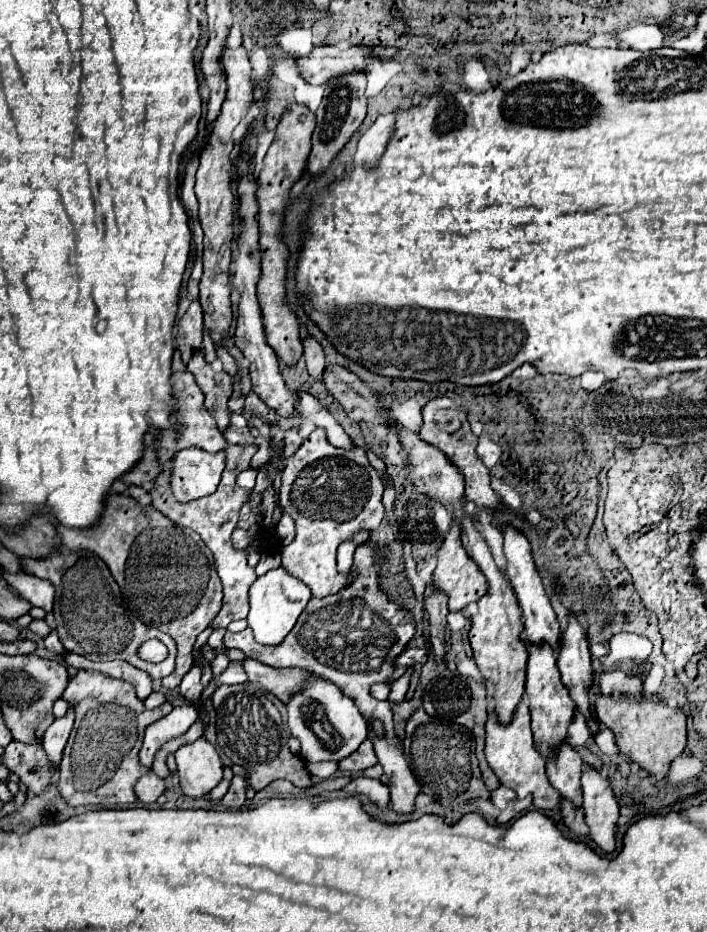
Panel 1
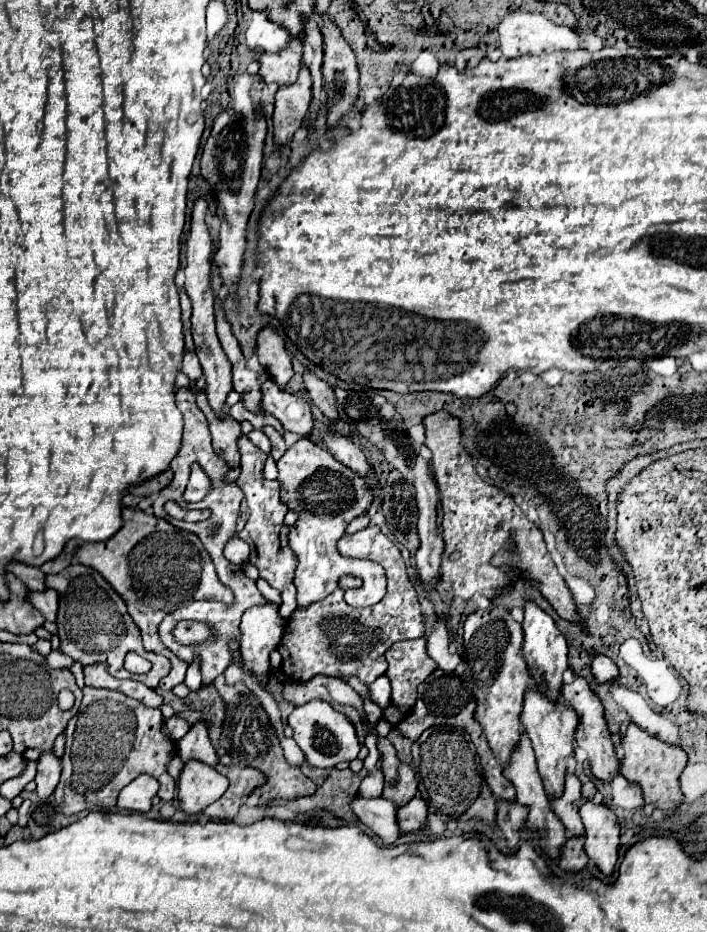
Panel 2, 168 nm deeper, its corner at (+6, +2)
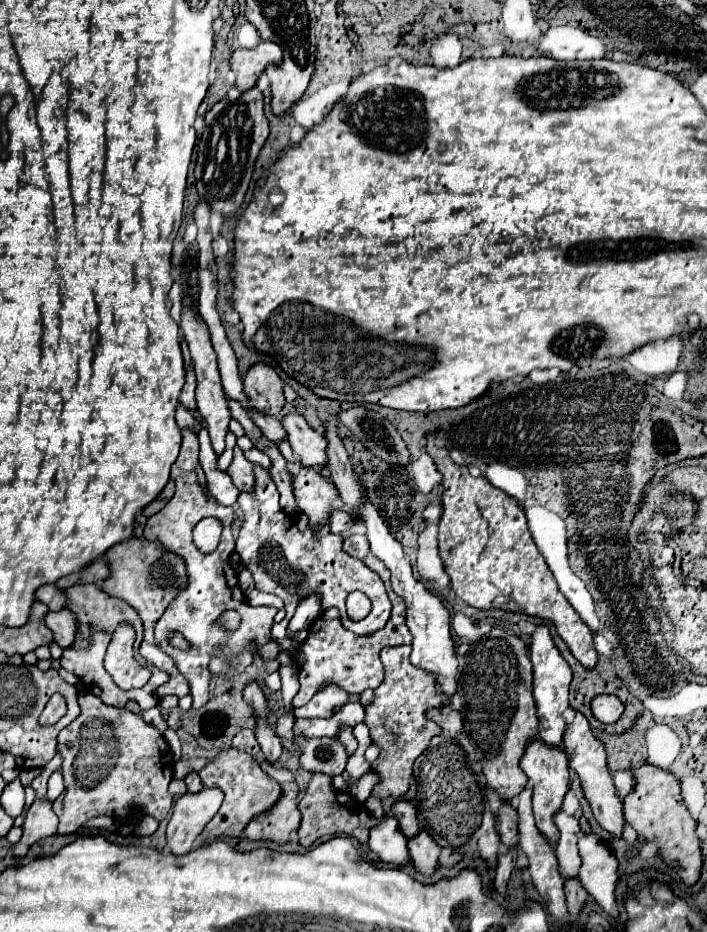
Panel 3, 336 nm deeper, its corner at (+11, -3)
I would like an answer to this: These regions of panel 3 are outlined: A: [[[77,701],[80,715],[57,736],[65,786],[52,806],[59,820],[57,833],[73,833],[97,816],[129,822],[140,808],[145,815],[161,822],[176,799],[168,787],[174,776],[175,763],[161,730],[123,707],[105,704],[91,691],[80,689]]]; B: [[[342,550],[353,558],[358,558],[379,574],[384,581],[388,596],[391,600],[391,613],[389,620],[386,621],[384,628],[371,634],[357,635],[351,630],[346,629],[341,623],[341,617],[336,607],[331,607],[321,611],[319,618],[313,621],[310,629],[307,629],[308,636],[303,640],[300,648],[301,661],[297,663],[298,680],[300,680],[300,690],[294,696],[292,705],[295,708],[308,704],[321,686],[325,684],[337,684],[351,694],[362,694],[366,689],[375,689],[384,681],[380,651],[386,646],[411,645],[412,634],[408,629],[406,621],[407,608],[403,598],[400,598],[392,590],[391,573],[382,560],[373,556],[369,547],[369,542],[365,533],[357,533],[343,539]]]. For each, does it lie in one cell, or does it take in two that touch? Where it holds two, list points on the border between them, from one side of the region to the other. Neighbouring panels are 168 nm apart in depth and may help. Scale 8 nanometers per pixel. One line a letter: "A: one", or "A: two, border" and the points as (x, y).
A: one
B: one

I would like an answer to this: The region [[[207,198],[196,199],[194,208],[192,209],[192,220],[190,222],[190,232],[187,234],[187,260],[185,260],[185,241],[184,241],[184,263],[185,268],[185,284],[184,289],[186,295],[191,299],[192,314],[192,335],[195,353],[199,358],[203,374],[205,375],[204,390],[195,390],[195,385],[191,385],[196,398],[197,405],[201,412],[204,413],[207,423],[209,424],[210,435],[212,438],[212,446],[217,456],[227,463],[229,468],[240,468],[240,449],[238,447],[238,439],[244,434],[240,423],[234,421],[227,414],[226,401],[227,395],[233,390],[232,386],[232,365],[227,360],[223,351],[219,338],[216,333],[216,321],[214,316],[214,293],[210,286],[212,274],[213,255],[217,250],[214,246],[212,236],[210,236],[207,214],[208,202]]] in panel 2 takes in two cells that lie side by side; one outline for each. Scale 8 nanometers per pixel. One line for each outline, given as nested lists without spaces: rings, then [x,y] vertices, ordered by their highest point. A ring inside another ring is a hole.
[[[207,198],[196,199],[194,208],[192,209],[192,220],[190,222],[190,232],[187,234],[187,260],[185,260],[185,241],[184,241],[184,263],[185,268],[185,284],[184,289],[186,295],[191,299],[192,314],[192,335],[195,353],[199,358],[203,374],[205,375],[204,391],[207,396],[209,406],[213,409],[218,418],[223,419],[227,413],[226,401],[227,395],[233,390],[232,386],[232,365],[227,360],[223,351],[219,338],[216,333],[216,321],[214,316],[214,293],[210,286],[212,274],[213,255],[217,250],[214,246],[212,236],[210,236],[207,214],[208,202]]]
[[[191,385],[196,398],[197,405],[204,413],[209,424],[212,446],[217,456],[227,463],[229,468],[240,468],[240,449],[238,439],[244,434],[240,423],[234,421],[226,413],[225,418],[220,419],[215,415],[213,409],[209,406],[207,396],[204,390],[195,390],[195,385]]]

